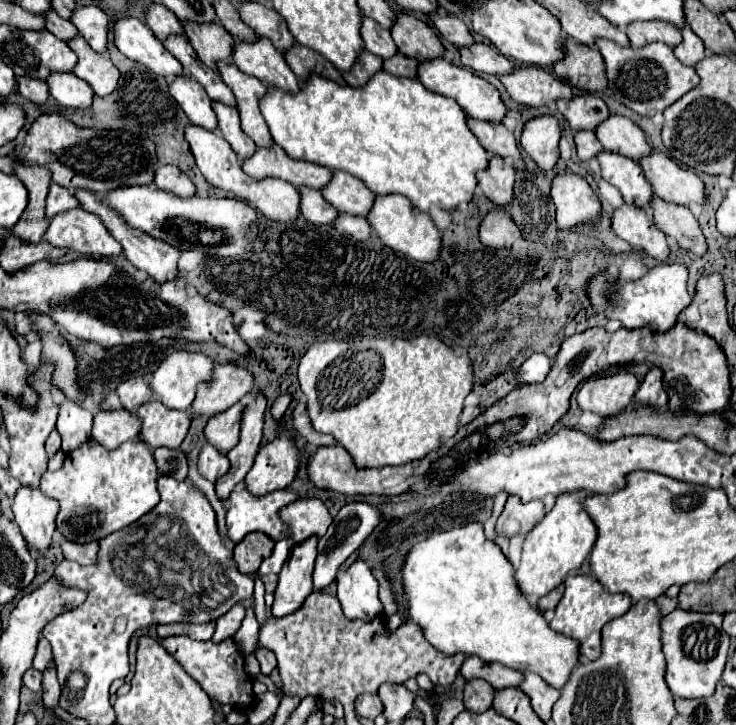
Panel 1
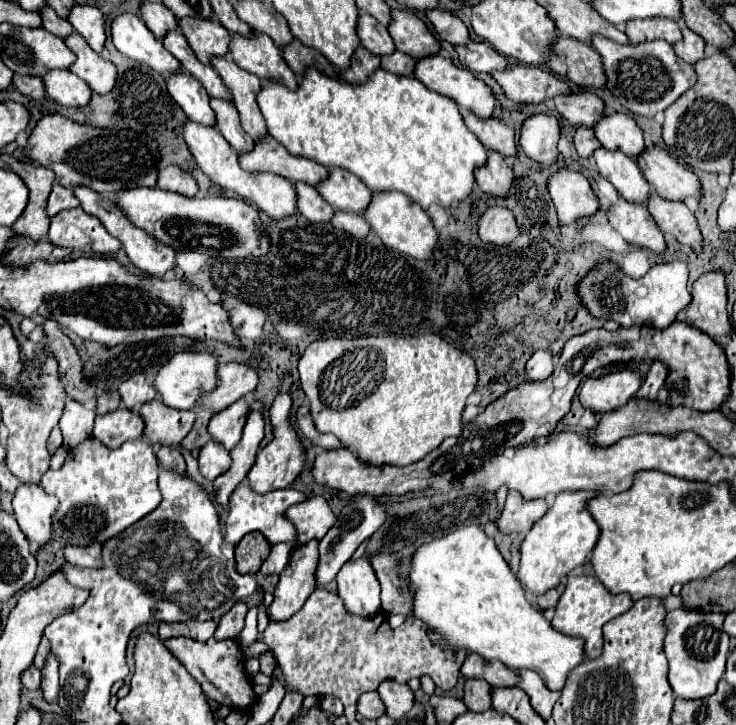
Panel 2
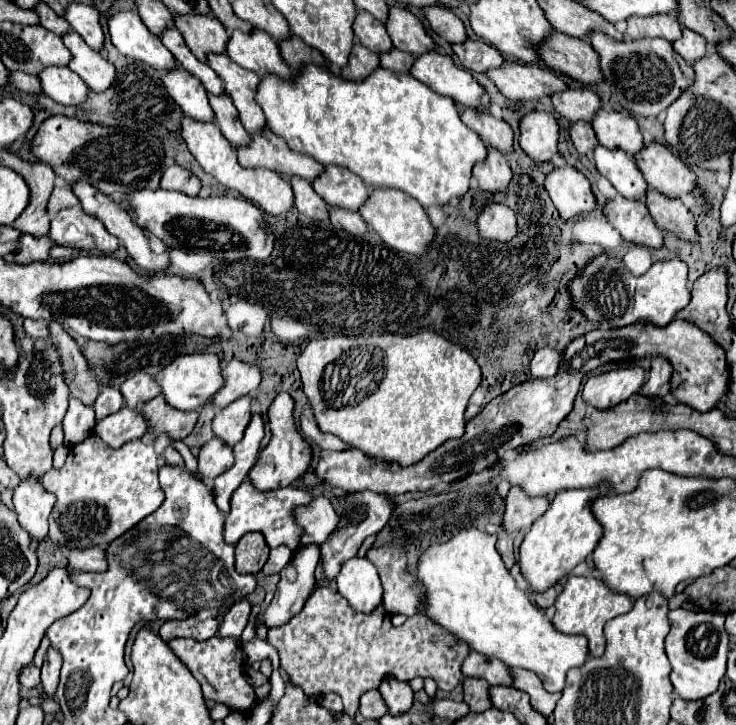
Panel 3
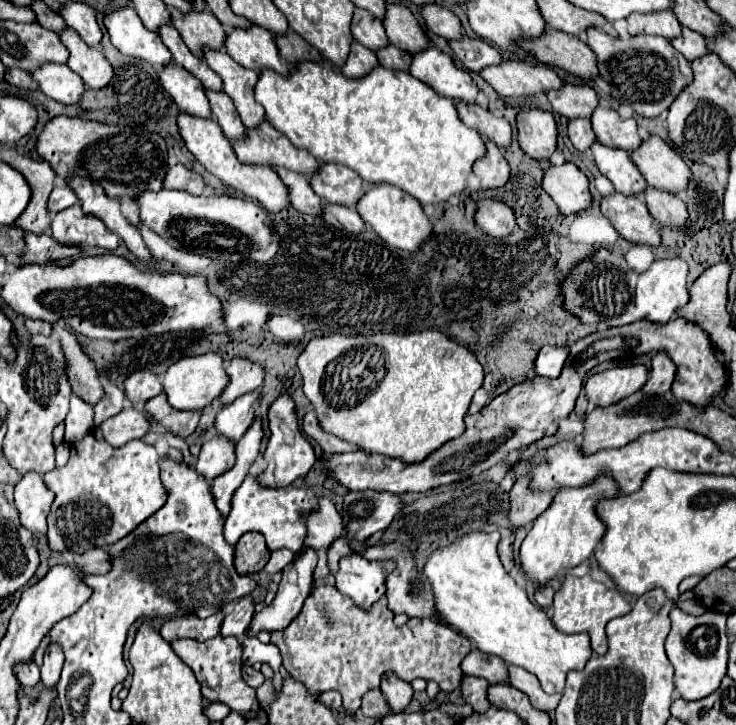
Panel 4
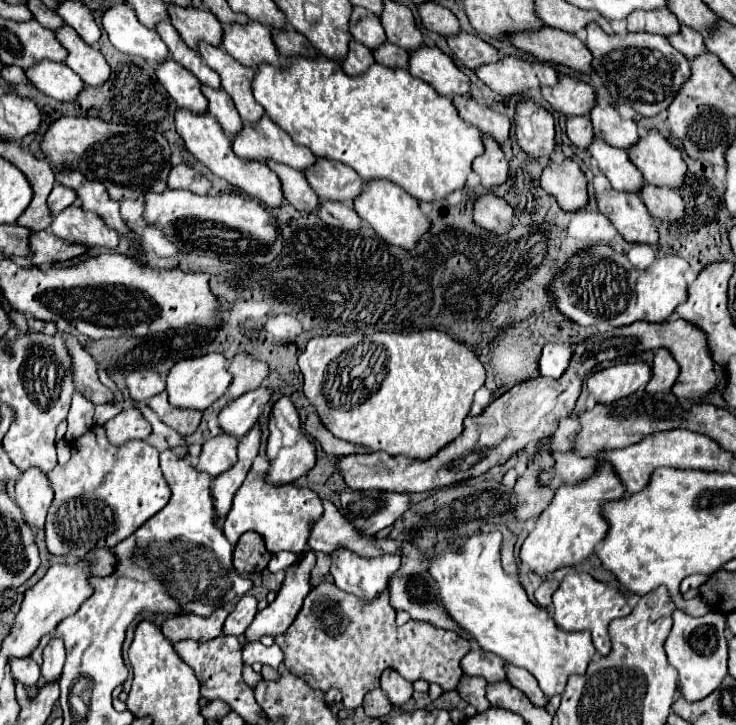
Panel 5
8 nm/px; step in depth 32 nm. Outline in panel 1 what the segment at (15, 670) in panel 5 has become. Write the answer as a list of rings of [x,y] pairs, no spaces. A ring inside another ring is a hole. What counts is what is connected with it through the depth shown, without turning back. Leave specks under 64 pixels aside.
[[[28,668],[22,676],[22,682],[26,688],[30,688],[32,692],[40,692],[42,690],[42,672],[38,672],[36,668]]]

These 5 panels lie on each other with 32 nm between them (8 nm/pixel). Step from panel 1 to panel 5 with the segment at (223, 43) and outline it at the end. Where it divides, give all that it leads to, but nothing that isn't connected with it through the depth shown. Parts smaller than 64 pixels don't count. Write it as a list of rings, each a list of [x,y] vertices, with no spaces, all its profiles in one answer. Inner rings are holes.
[[[172,4],[168,6],[168,18],[182,40],[194,50],[198,50],[200,40],[220,46],[222,24],[208,8],[176,8],[176,4]]]

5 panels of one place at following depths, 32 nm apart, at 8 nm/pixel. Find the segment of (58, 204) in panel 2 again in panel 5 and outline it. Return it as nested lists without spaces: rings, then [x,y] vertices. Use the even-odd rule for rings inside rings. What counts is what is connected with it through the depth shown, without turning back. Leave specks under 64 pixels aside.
[[[56,184],[48,196],[48,206],[52,210],[52,214],[56,216],[58,212],[62,212],[64,208],[72,206],[76,202],[76,192],[72,192],[72,188],[66,188],[62,184]]]

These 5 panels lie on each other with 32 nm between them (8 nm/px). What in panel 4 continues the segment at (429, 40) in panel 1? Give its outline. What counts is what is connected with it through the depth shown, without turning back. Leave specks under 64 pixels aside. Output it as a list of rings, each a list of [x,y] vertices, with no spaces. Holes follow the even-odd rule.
[[[386,4],[386,14],[382,20],[390,44],[416,54],[428,48],[428,38],[424,36],[418,20],[404,4]]]

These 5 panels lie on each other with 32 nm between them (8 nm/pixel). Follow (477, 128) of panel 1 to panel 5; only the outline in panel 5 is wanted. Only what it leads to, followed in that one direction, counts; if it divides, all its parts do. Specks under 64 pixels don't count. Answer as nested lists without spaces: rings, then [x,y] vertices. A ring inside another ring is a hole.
[[[454,96],[454,106],[460,112],[460,116],[476,126],[480,132],[488,132],[492,134],[500,144],[508,140],[508,132],[510,132],[510,120],[500,114],[494,112],[492,108],[488,108],[486,104],[480,104],[476,98],[472,96]]]

